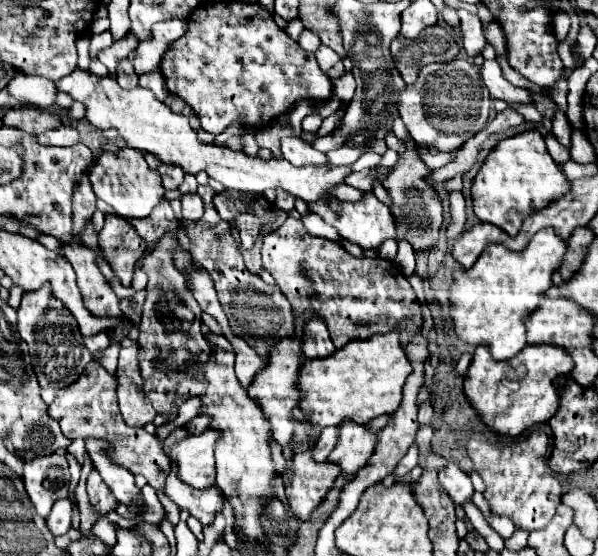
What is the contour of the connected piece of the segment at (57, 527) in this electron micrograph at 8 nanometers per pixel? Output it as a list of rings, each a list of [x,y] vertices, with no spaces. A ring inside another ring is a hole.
[[[68,498],[58,500],[46,518],[48,528],[52,530],[54,536],[62,536],[72,528],[72,502]]]

